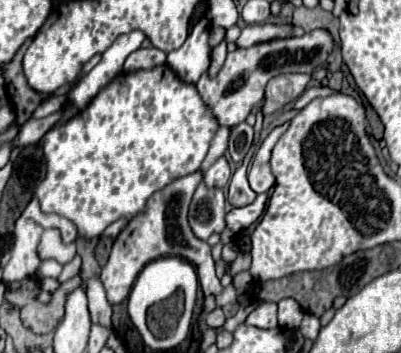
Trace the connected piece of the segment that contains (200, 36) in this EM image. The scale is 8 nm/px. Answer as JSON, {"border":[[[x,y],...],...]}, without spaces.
{"border":[[[202,18],[190,32],[184,46],[172,50],[168,54],[166,64],[188,84],[196,84],[196,80],[210,66],[210,44],[208,44],[208,20]]]}

